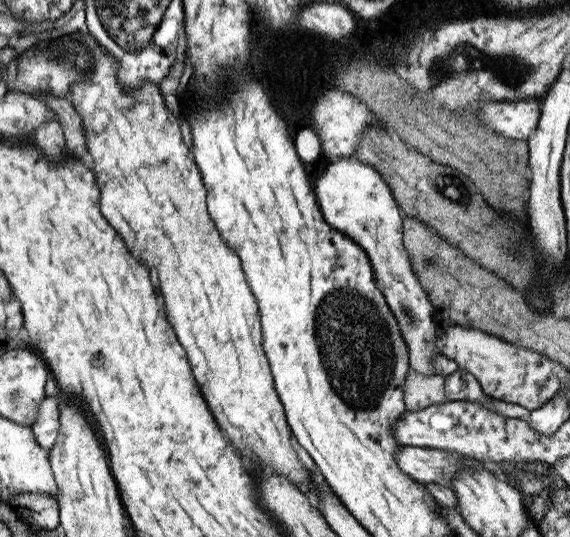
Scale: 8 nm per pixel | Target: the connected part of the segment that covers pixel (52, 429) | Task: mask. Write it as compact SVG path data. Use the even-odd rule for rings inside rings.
M46 396L37 407L37 416L31 423L32 433L37 444L46 451L52 449L59 434L59 401L56 397Z

